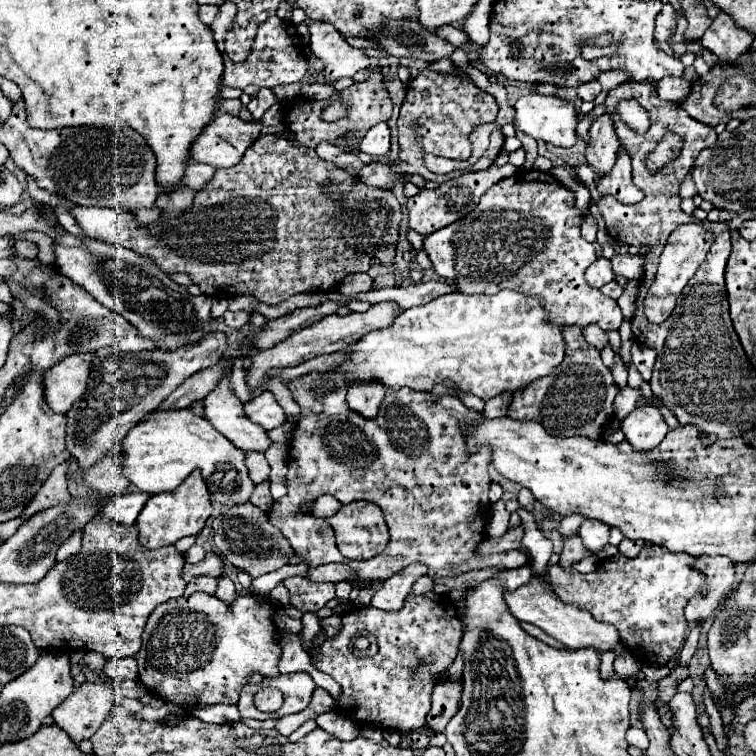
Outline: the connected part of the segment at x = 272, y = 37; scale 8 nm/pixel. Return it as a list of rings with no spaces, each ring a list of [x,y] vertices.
[[[276,15],[266,19],[258,27],[258,33],[254,37],[252,51],[250,51],[248,59],[244,59],[242,63],[234,63],[232,59],[228,59],[228,55],[222,55],[222,57],[224,57],[222,81],[228,87],[238,87],[238,89],[244,89],[248,85],[276,87],[276,85],[296,83],[308,71],[308,63],[306,63],[306,59],[302,55],[302,43],[300,43],[300,37],[296,33],[296,25],[290,23],[290,21],[282,21]]]

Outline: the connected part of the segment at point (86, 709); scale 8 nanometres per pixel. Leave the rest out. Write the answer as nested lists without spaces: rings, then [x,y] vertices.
[[[84,683],[54,711],[54,723],[62,727],[74,743],[90,739],[116,705],[116,691],[110,683]]]

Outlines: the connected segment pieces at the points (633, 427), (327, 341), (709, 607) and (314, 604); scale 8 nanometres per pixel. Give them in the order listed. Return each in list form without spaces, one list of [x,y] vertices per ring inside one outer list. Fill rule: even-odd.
[[[646,405],[646,407],[634,409],[622,421],[622,431],[626,435],[626,441],[636,451],[652,451],[666,437],[668,425],[656,407]]]
[[[376,303],[372,305],[366,313],[350,313],[346,317],[340,315],[328,315],[320,321],[316,321],[312,327],[304,327],[302,331],[296,331],[296,335],[290,335],[286,341],[278,343],[272,349],[266,351],[250,351],[250,359],[252,359],[252,367],[248,371],[248,385],[252,389],[256,389],[260,385],[260,381],[264,379],[264,375],[270,369],[284,369],[284,367],[296,367],[308,359],[314,359],[318,355],[324,353],[334,353],[334,351],[342,351],[344,347],[348,347],[350,343],[354,343],[356,339],[360,339],[362,335],[366,335],[372,329],[382,329],[388,327],[398,315],[400,315],[400,307],[396,307],[396,303]]]
[[[710,557],[696,559],[690,567],[706,575],[706,583],[686,605],[686,621],[692,627],[698,621],[710,619],[722,599],[734,589],[734,563],[728,557]]]
[[[290,577],[284,579],[284,587],[290,593],[290,605],[302,613],[316,613],[334,599],[334,583],[312,583],[308,577]]]

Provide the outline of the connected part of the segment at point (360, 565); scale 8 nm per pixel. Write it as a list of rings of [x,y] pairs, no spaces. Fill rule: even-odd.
[[[314,371],[310,375],[298,377],[288,383],[294,401],[302,407],[302,421],[296,425],[294,439],[290,441],[290,453],[288,453],[290,469],[286,473],[288,493],[286,497],[274,501],[272,509],[268,511],[270,523],[286,535],[292,549],[300,557],[304,557],[310,567],[318,567],[326,563],[346,563],[356,571],[356,575],[360,575],[360,579],[382,583],[414,561],[426,563],[430,569],[428,577],[432,579],[456,577],[466,571],[482,569],[490,565],[518,569],[528,563],[528,557],[522,551],[490,555],[488,559],[480,559],[474,551],[476,545],[484,539],[482,533],[488,521],[486,517],[490,515],[488,465],[490,465],[492,453],[488,451],[488,447],[480,447],[476,455],[468,455],[466,441],[460,433],[460,427],[462,427],[462,419],[464,419],[464,425],[470,425],[470,421],[482,419],[484,417],[482,413],[466,409],[464,403],[460,399],[452,399],[452,395],[438,397],[434,393],[428,395],[428,393],[418,393],[408,387],[402,387],[400,391],[386,391],[378,417],[364,421],[360,419],[360,415],[348,409],[346,391],[336,391],[336,395],[324,395],[324,399],[316,399],[316,395],[312,395],[312,379],[316,379],[316,375],[326,375],[326,373]],[[326,493],[334,495],[342,505],[352,503],[352,501],[376,503],[382,509],[386,517],[386,525],[390,529],[392,541],[388,543],[388,547],[380,555],[368,561],[344,559],[336,547],[332,527],[328,527],[328,521],[298,511],[302,503],[310,503]]]

